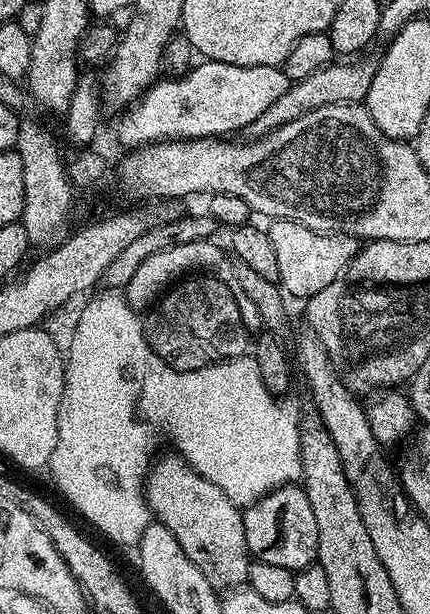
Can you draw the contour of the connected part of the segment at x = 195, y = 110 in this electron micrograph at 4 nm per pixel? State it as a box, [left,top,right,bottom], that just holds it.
[118,59,292,149]

